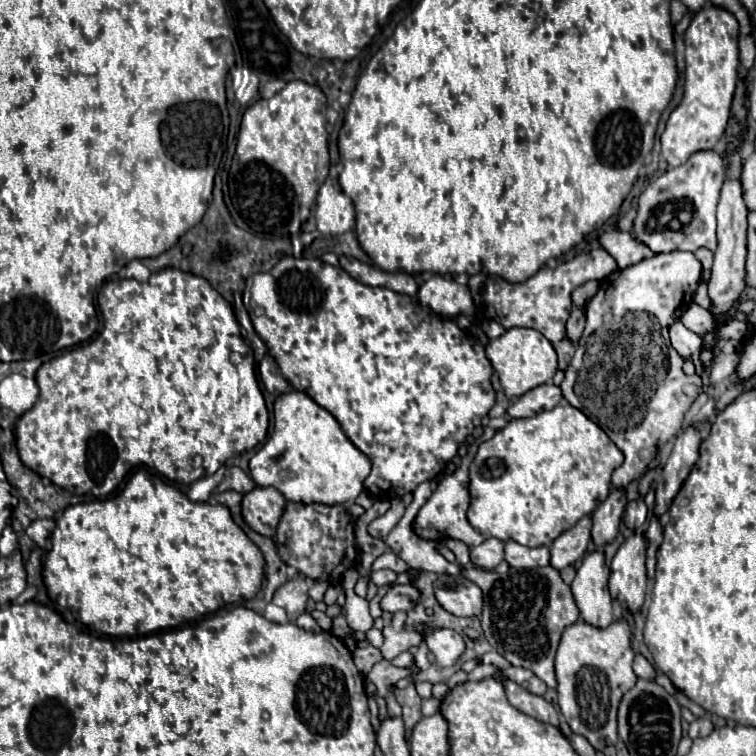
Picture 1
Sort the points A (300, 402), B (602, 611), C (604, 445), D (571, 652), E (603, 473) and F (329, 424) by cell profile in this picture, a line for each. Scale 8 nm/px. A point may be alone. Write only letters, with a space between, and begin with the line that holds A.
A F
B
C E
D

